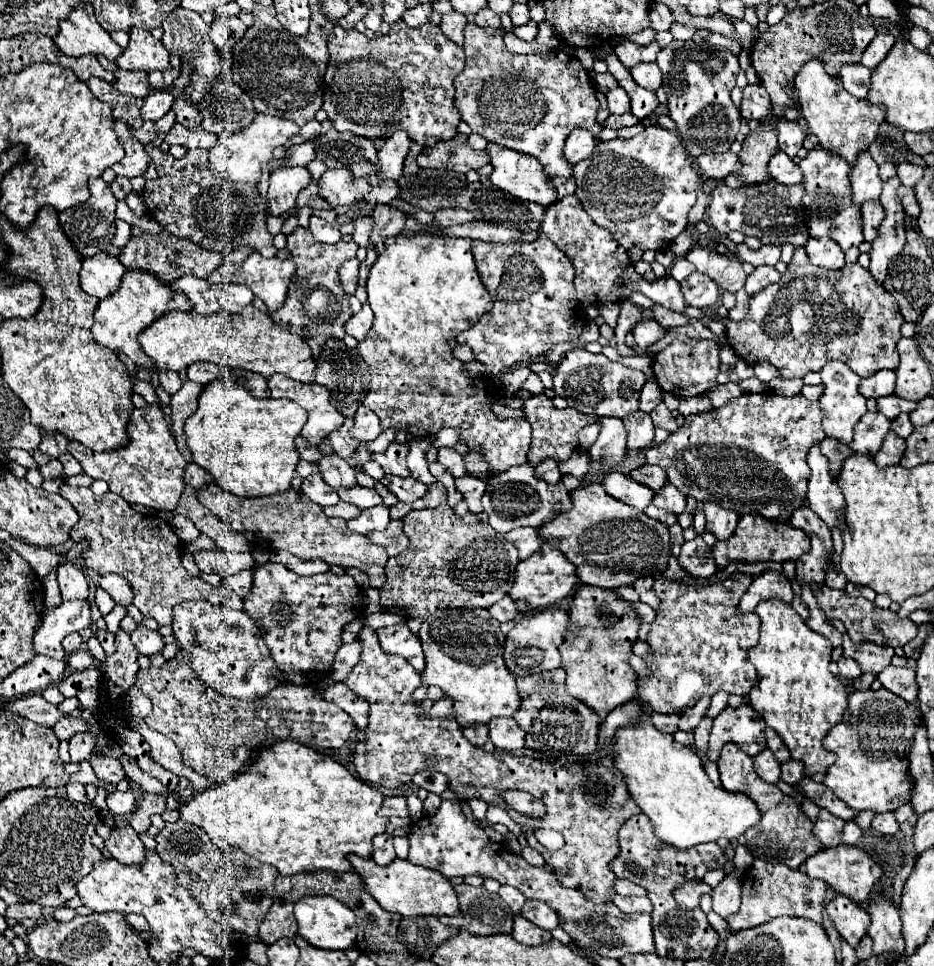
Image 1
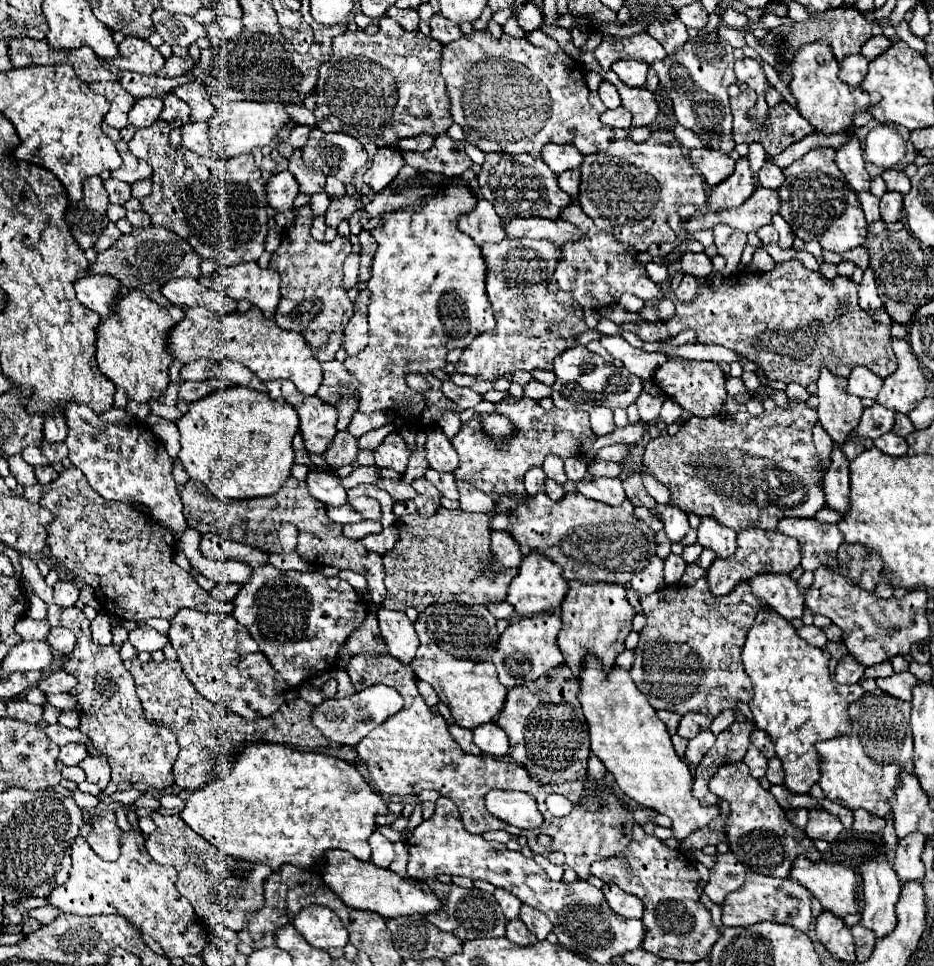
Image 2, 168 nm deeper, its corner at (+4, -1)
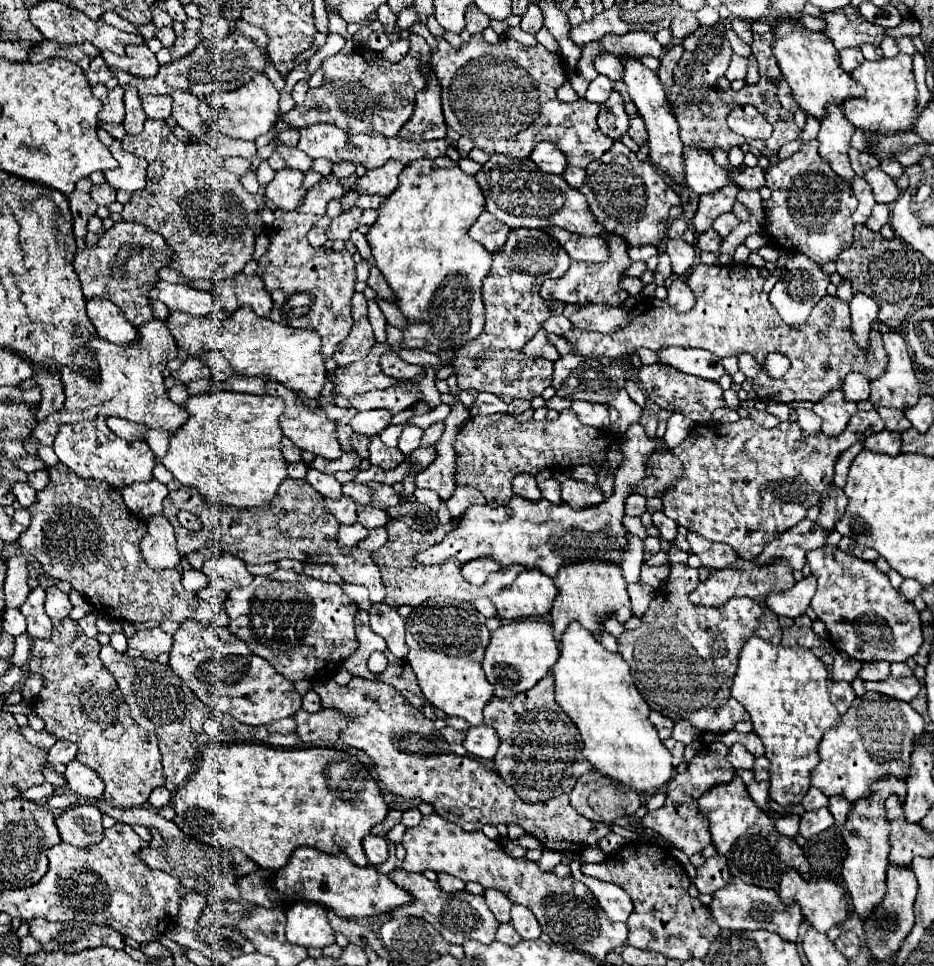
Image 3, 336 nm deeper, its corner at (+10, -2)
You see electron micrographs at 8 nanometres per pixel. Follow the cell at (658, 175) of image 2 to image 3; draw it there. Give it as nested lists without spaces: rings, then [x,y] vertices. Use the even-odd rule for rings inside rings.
[[[616,141],[604,157],[586,167],[586,173],[588,175],[580,191],[588,197],[594,217],[606,227],[606,231],[620,235],[632,247],[642,247],[648,243],[660,245],[664,241],[670,223],[668,211],[674,205],[680,205],[680,197],[666,185],[664,177],[656,171],[656,167],[652,167],[650,161],[640,163],[636,153]]]

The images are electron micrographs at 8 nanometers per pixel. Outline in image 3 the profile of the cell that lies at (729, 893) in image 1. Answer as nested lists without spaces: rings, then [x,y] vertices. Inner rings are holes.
[[[714,855],[710,859],[704,861],[702,867],[696,869],[696,879],[694,885],[698,887],[700,893],[714,893],[720,887],[724,887],[724,883],[728,883],[730,879],[730,871],[728,871],[728,861],[724,859],[724,855]]]

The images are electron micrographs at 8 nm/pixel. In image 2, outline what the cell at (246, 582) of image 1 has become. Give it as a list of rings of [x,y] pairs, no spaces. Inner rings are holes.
[[[218,584],[210,594],[212,594],[216,600],[232,602],[238,592],[240,592],[240,584]]]

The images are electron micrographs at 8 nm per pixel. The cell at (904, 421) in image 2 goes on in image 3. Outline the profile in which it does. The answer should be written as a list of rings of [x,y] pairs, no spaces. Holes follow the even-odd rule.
[[[878,407],[876,409],[878,413],[880,413],[880,417],[884,419],[884,423],[886,423],[886,429],[888,431],[904,431],[904,429],[908,429],[908,427],[912,427],[910,423],[908,423],[908,419],[904,417],[904,411],[900,411],[900,409],[890,409],[890,407]]]

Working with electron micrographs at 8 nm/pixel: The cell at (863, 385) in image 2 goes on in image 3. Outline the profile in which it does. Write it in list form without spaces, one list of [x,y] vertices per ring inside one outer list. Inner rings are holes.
[[[848,373],[842,385],[846,401],[864,401],[870,397],[870,381],[860,373]]]

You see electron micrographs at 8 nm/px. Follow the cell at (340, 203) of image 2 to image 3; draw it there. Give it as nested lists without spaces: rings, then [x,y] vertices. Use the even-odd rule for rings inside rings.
[[[354,207],[352,211],[342,213],[340,217],[332,219],[332,225],[328,227],[326,237],[332,239],[332,241],[336,241],[336,239],[342,239],[342,241],[350,239],[350,233],[360,227],[360,217],[362,217],[362,209],[358,209],[358,207]]]

